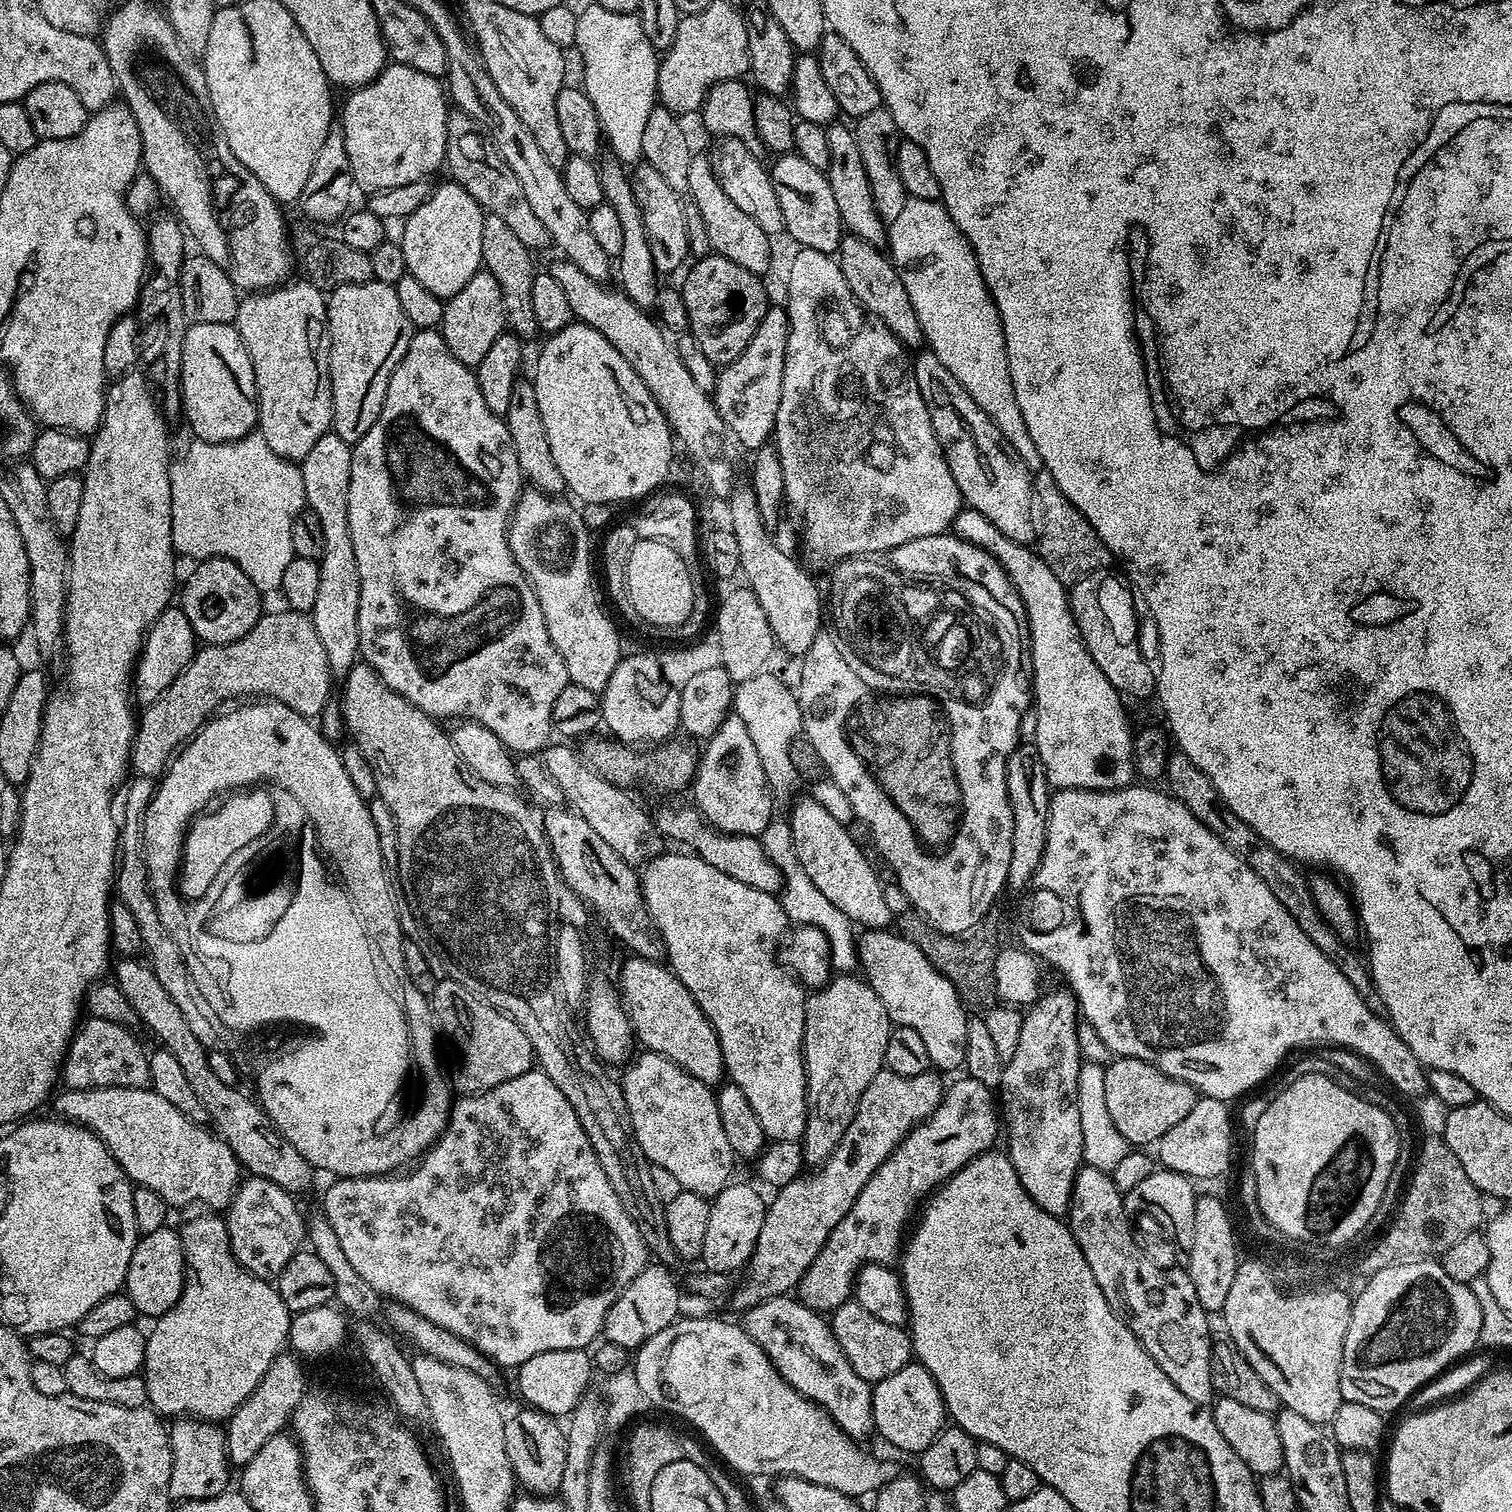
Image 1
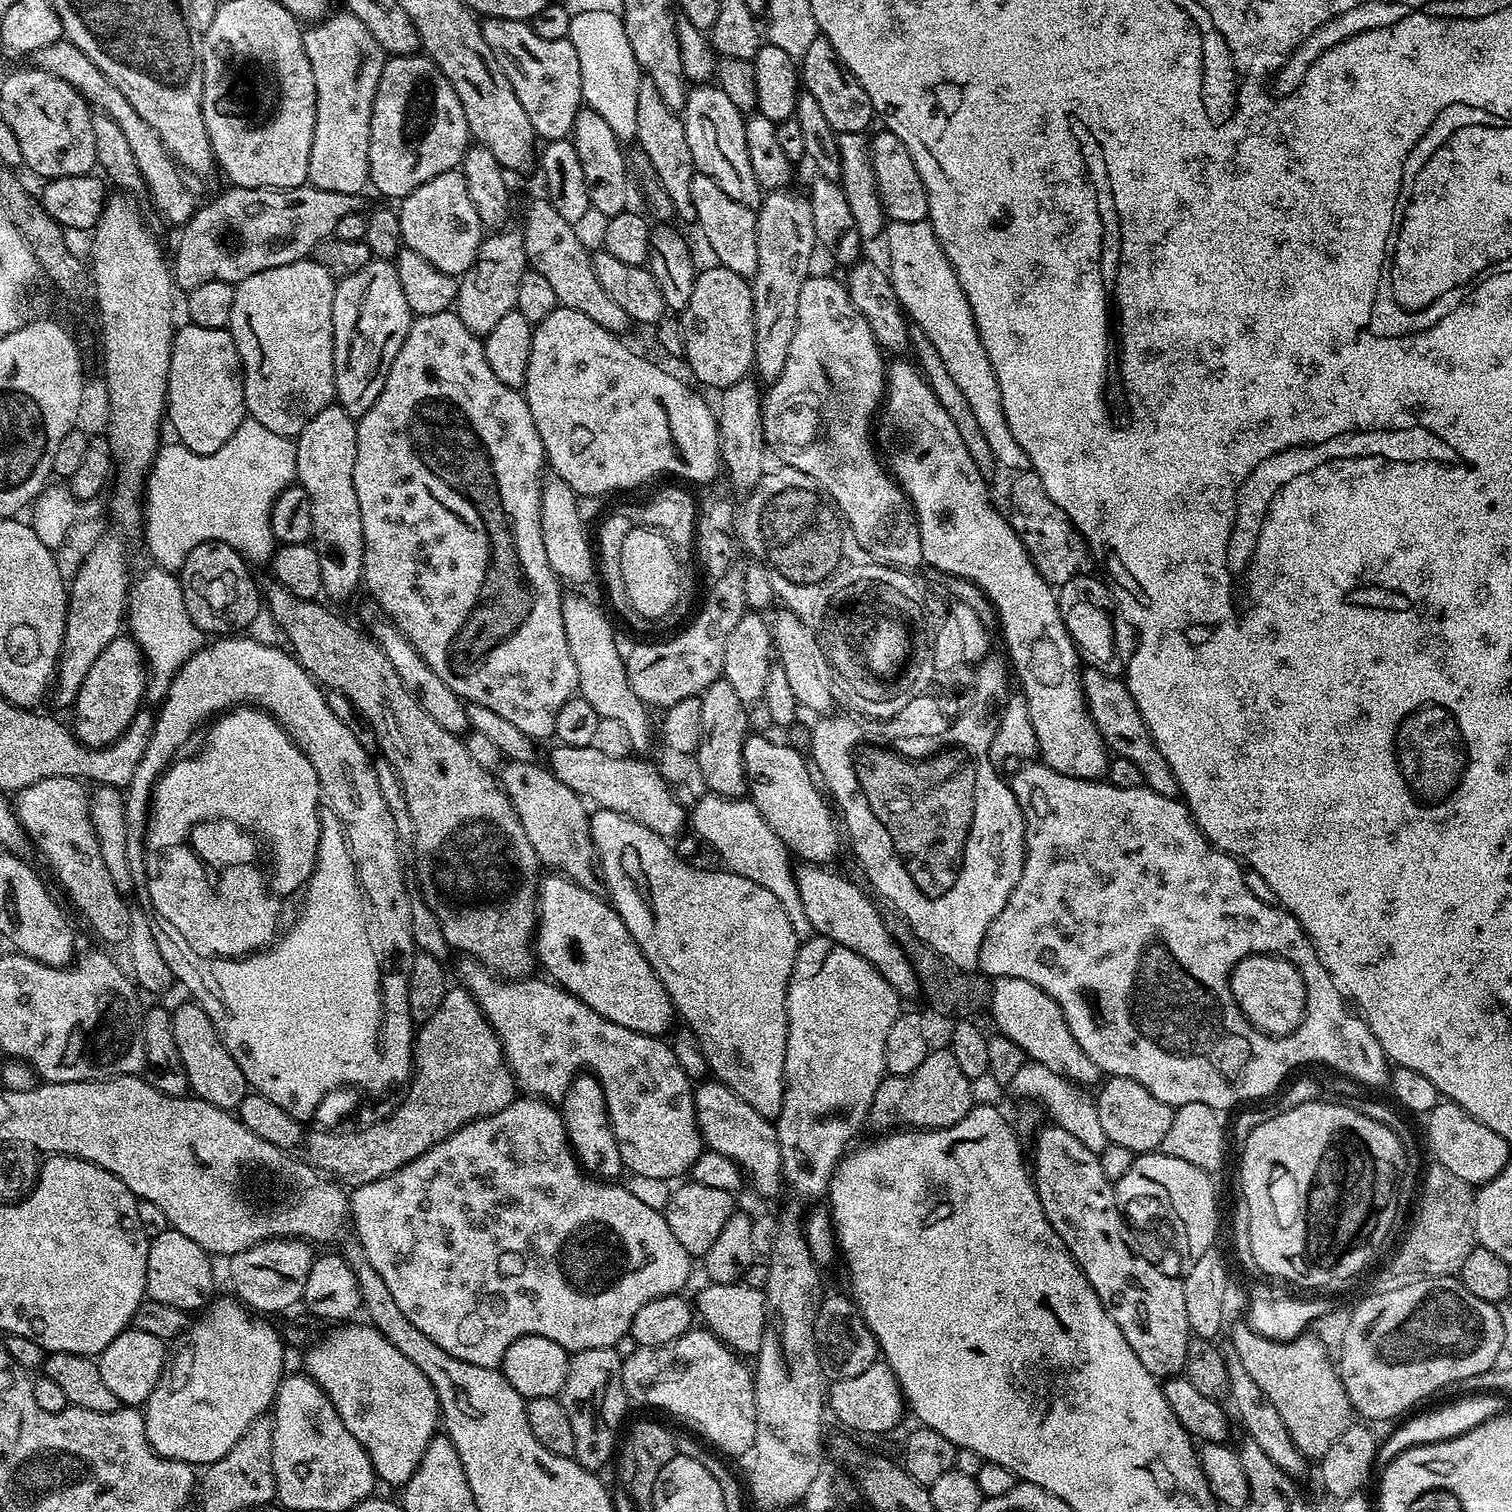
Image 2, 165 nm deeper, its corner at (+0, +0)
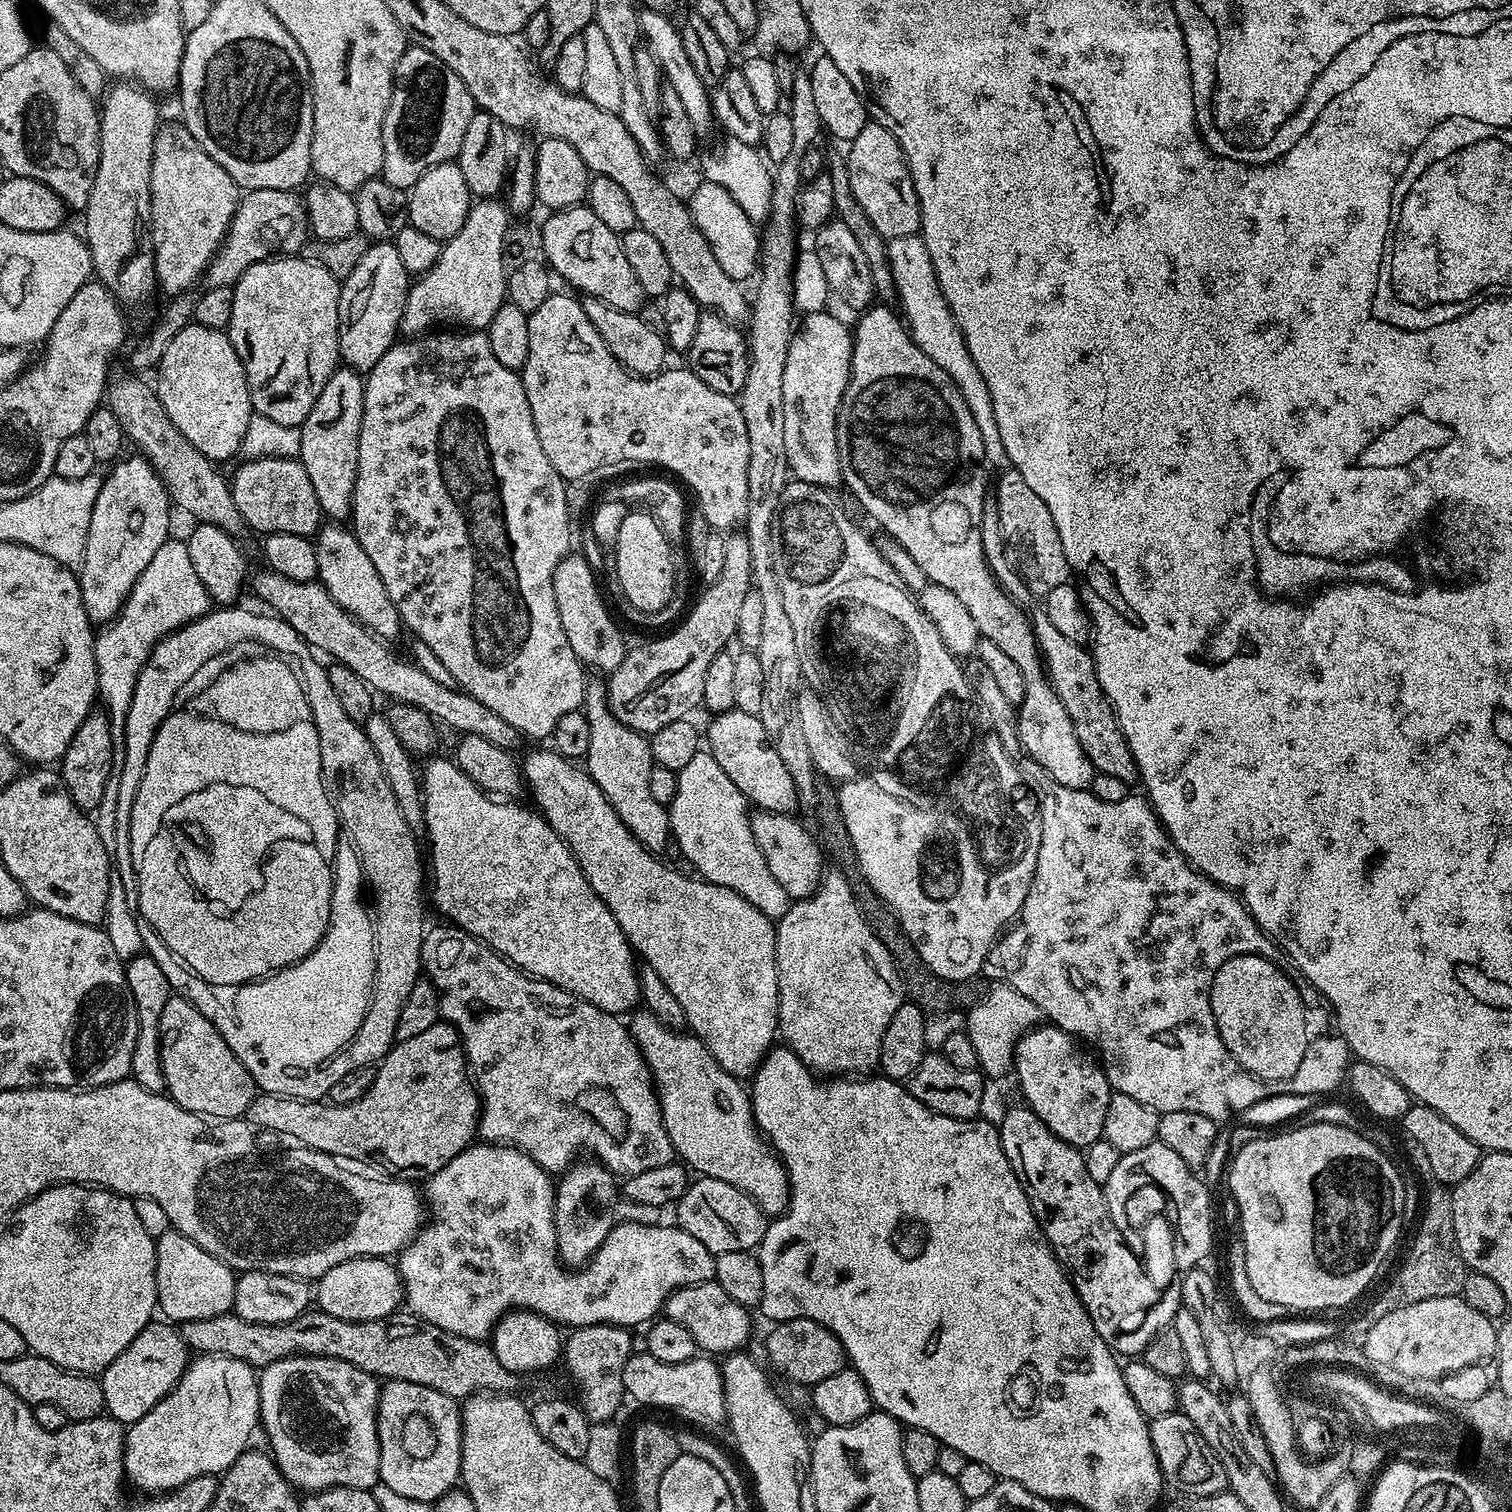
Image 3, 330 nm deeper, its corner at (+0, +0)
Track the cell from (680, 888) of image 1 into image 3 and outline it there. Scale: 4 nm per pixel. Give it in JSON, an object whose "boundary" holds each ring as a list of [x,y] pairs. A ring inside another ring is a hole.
{"boundary":[[[554,750],[547,751],[532,752],[525,760],[522,760],[522,780],[527,791],[528,788],[532,791],[532,796],[536,799],[537,804],[535,804],[535,807],[540,815],[568,843],[568,849],[575,854],[580,869],[586,874],[590,886],[598,894],[598,898],[602,898],[602,902],[606,902],[606,906],[614,914],[618,926],[622,926],[628,943],[632,945],[633,953],[645,965],[652,967],[663,982],[666,982],[667,989],[678,998],[679,1005],[685,1011],[687,1027],[690,1029],[691,1035],[697,1036],[707,1046],[710,1054],[718,1062],[718,1066],[722,1066],[722,1070],[726,1070],[737,1078],[751,1077],[778,1040],[778,1029],[780,1027],[778,1002],[780,999],[778,998],[778,970],[776,969],[776,924],[766,914],[762,914],[762,910],[758,910],[758,906],[752,906],[746,898],[742,898],[742,894],[734,894],[734,890],[730,890],[726,886],[710,884],[707,880],[697,878],[692,874],[683,876],[682,873],[667,868],[660,861],[660,858],[644,848],[642,842],[638,842],[638,838],[634,838],[634,834],[630,834],[630,830],[622,822],[622,818],[618,818],[618,814],[614,814],[614,806],[610,806],[610,802],[606,802],[606,794],[602,794],[602,790],[598,790],[594,778],[590,778],[588,771],[581,767],[579,763],[567,760],[564,756],[559,756]]]}

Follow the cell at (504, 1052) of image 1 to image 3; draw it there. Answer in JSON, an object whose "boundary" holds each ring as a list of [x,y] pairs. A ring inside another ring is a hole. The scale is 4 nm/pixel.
{"boundary":[[[438,1022],[423,1034],[393,1043],[387,1056],[379,1061],[376,1070],[372,1085],[368,1092],[361,1094],[360,1100],[352,1100],[349,1104],[324,1104],[328,1102],[293,1098],[291,1095],[260,1094],[248,1108],[246,1119],[253,1129],[265,1128],[268,1132],[289,1136],[297,1145],[313,1148],[315,1152],[324,1152],[327,1156],[343,1158],[345,1161],[369,1160],[372,1164],[381,1164],[392,1171],[389,1173],[409,1182],[427,1181],[428,1177],[438,1174],[438,1170],[442,1170],[442,1166],[446,1166],[450,1158],[462,1154],[462,1150],[466,1150],[477,1139],[480,1127],[480,1094],[470,1079],[468,1057],[464,1055],[464,1045],[460,1043],[460,1035],[454,1025]]]}

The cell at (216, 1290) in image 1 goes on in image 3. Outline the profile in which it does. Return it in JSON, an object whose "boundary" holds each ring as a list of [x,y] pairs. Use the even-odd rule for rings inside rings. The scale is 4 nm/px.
{"boundary":[[[197,1355],[189,1359],[188,1369],[172,1387],[172,1392],[138,1422],[127,1429],[124,1437],[124,1475],[127,1483],[141,1488],[144,1494],[173,1492],[199,1476],[216,1476],[249,1447],[248,1439],[260,1424],[260,1382],[257,1369],[238,1358]]]}

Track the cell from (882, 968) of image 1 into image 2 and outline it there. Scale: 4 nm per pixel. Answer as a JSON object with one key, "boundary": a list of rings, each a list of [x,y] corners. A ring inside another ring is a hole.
{"boundary":[[[807,862],[795,869],[798,895],[806,909],[806,918],[810,918],[813,933],[830,938],[866,958],[866,962],[870,962],[870,966],[874,966],[874,970],[878,970],[902,998],[917,995],[916,971],[902,946],[886,930],[877,901],[872,901],[854,881],[832,870],[828,866]]]}

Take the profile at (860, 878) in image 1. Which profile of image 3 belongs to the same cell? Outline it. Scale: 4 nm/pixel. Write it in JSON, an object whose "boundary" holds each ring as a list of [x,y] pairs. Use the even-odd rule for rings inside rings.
{"boundary":[[[722,712],[711,717],[706,728],[706,748],[712,757],[726,770],[730,782],[742,790],[749,805],[765,812],[795,813],[796,804],[801,803],[800,793],[794,786],[794,778],[790,778],[790,770],[786,770],[786,762],[778,758],[778,750],[768,741],[766,730],[759,716],[745,712]]]}

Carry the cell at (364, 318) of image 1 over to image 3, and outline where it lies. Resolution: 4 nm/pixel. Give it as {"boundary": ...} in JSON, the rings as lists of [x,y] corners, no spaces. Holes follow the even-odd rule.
{"boundary":[[[369,243],[362,262],[354,266],[354,274],[340,285],[340,358],[347,367],[366,374],[397,343],[409,287],[410,274],[402,266],[395,243]]]}

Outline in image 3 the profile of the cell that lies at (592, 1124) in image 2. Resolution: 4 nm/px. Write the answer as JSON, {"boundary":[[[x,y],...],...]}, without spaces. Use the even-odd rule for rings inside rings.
{"boundary":[[[595,1158],[581,1159],[559,1177],[556,1184],[554,1226],[561,1264],[579,1270],[591,1260],[598,1246],[606,1242],[606,1234],[610,1234],[610,1230],[618,1223],[617,1203],[617,1177]]]}

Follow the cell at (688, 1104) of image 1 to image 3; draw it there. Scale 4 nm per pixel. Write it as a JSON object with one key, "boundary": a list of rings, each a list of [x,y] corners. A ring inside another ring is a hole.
{"boundary":[[[444,926],[448,928],[432,928],[429,927],[424,934],[424,941],[422,942],[422,950],[420,951],[420,958],[422,961],[423,971],[426,973],[427,979],[432,981],[432,985],[436,987],[436,993],[440,996],[440,1015],[447,1023],[456,1027],[457,1034],[460,1035],[460,1043],[464,1045],[464,1055],[468,1057],[468,1066],[471,1075],[474,1077],[474,1083],[477,1092],[480,1094],[480,1127],[478,1129],[478,1136],[481,1141],[490,1144],[507,1144],[509,1148],[516,1148],[520,1152],[524,1152],[530,1158],[534,1158],[534,1162],[538,1162],[538,1166],[545,1168],[549,1174],[563,1174],[577,1163],[580,1151],[584,1154],[591,1154],[595,1159],[599,1160],[604,1167],[609,1168],[617,1177],[627,1178],[634,1174],[642,1174],[642,1170],[654,1170],[654,1166],[666,1166],[673,1163],[674,1153],[672,1151],[672,1143],[670,1142],[670,1134],[666,1134],[666,1126],[662,1120],[660,1113],[660,1097],[656,1094],[656,1085],[652,1083],[652,1072],[646,1066],[644,1056],[640,1052],[640,1048],[636,1045],[636,1039],[632,1036],[629,1025],[624,1024],[619,1015],[604,1012],[598,1006],[594,1006],[590,1002],[581,1000],[578,996],[571,996],[566,990],[562,990],[557,984],[551,984],[549,980],[538,980],[528,975],[527,972],[520,971],[515,964],[509,964],[504,957],[499,956],[494,949],[486,946],[481,940],[475,940],[470,933],[462,932],[455,926]]]}

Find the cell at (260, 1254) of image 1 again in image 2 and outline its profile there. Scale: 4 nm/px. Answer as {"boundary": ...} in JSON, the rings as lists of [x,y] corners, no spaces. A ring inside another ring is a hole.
{"boundary":[[[291,1238],[263,1240],[234,1254],[227,1264],[232,1288],[236,1291],[235,1299],[256,1314],[284,1312],[295,1304],[299,1305],[304,1298],[306,1274],[310,1274],[313,1259],[314,1248],[311,1243]]]}

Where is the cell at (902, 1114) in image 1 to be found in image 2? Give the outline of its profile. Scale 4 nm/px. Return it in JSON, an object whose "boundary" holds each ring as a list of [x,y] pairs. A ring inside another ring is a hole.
{"boundary":[[[933,1047],[928,1057],[909,1076],[885,1075],[874,1094],[870,1124],[876,1130],[931,1130],[949,1128],[973,1107],[972,1082],[962,1074],[951,1047]]]}

